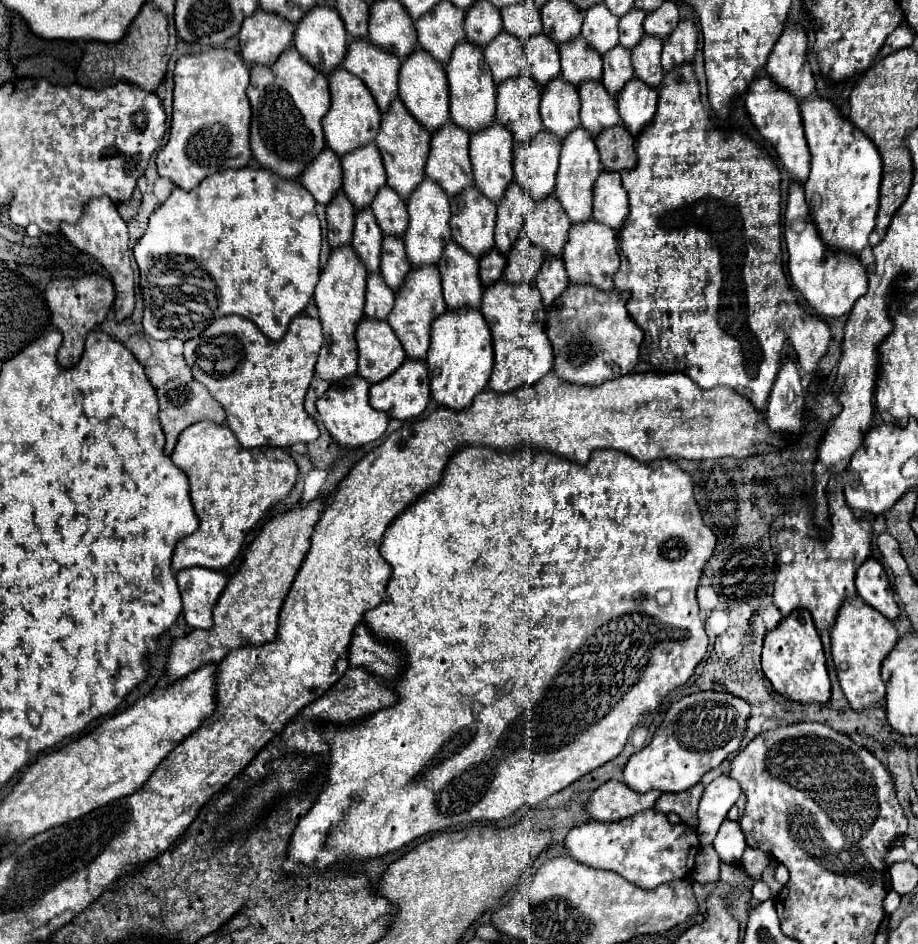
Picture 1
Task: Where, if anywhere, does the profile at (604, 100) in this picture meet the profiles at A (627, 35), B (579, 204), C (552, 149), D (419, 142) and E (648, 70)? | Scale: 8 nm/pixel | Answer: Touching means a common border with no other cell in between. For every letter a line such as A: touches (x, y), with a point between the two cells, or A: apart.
A: apart
B: touches (587, 130)
C: apart
D: apart
E: apart

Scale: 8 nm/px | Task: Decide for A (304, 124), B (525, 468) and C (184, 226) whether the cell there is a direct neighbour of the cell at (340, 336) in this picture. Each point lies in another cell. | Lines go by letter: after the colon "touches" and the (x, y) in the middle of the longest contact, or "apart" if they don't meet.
A: apart
B: apart
C: touches (318, 280)

